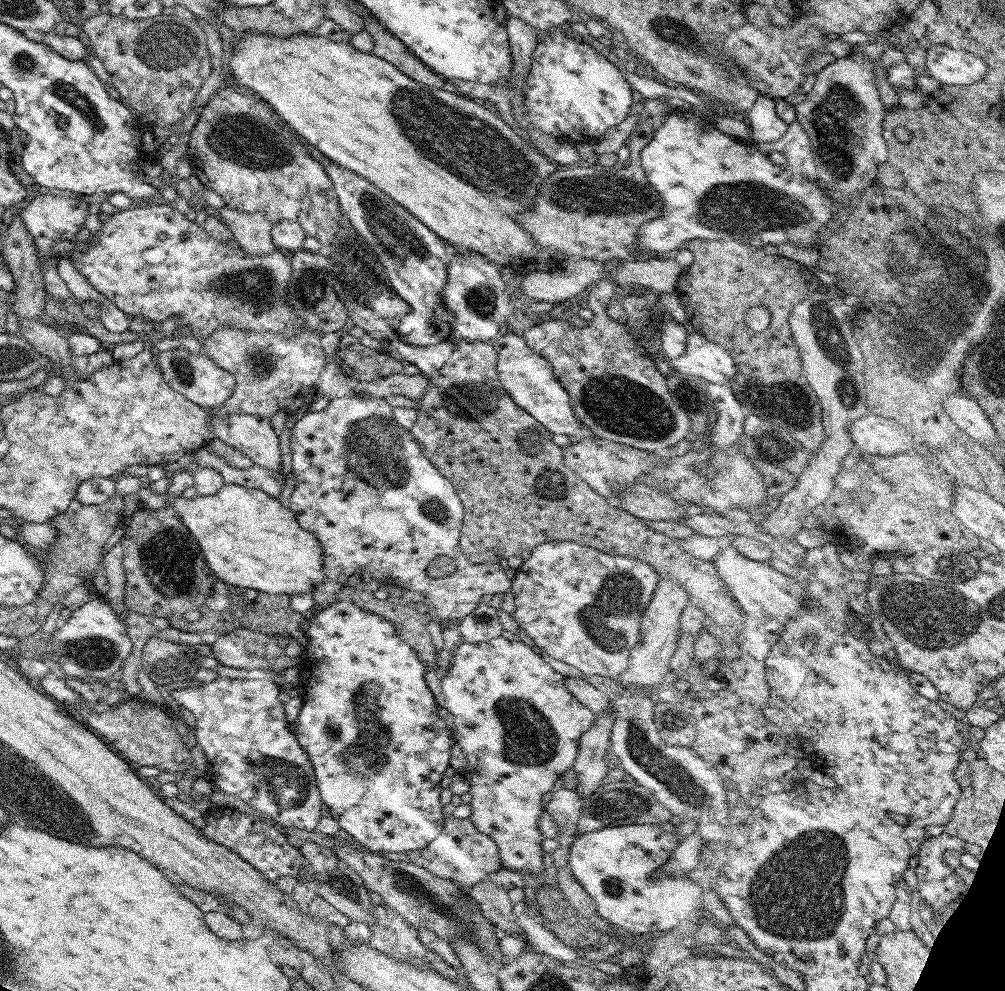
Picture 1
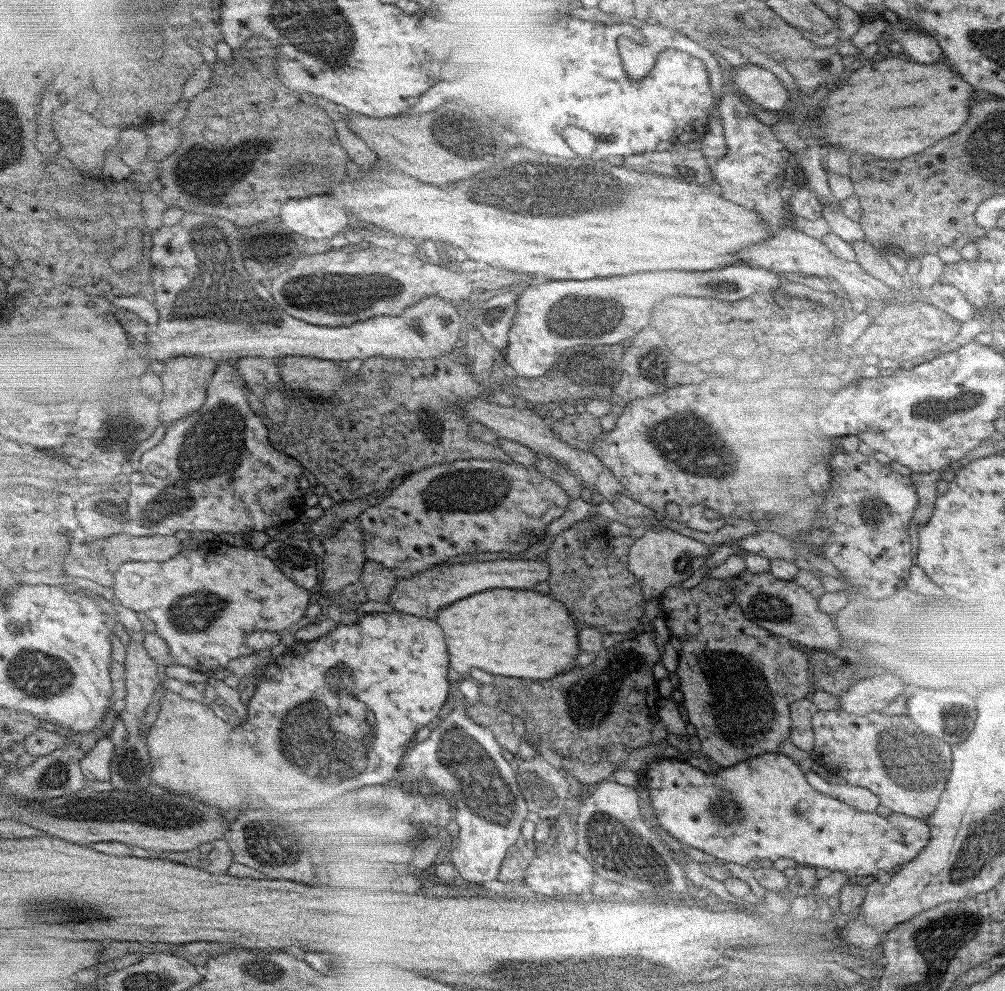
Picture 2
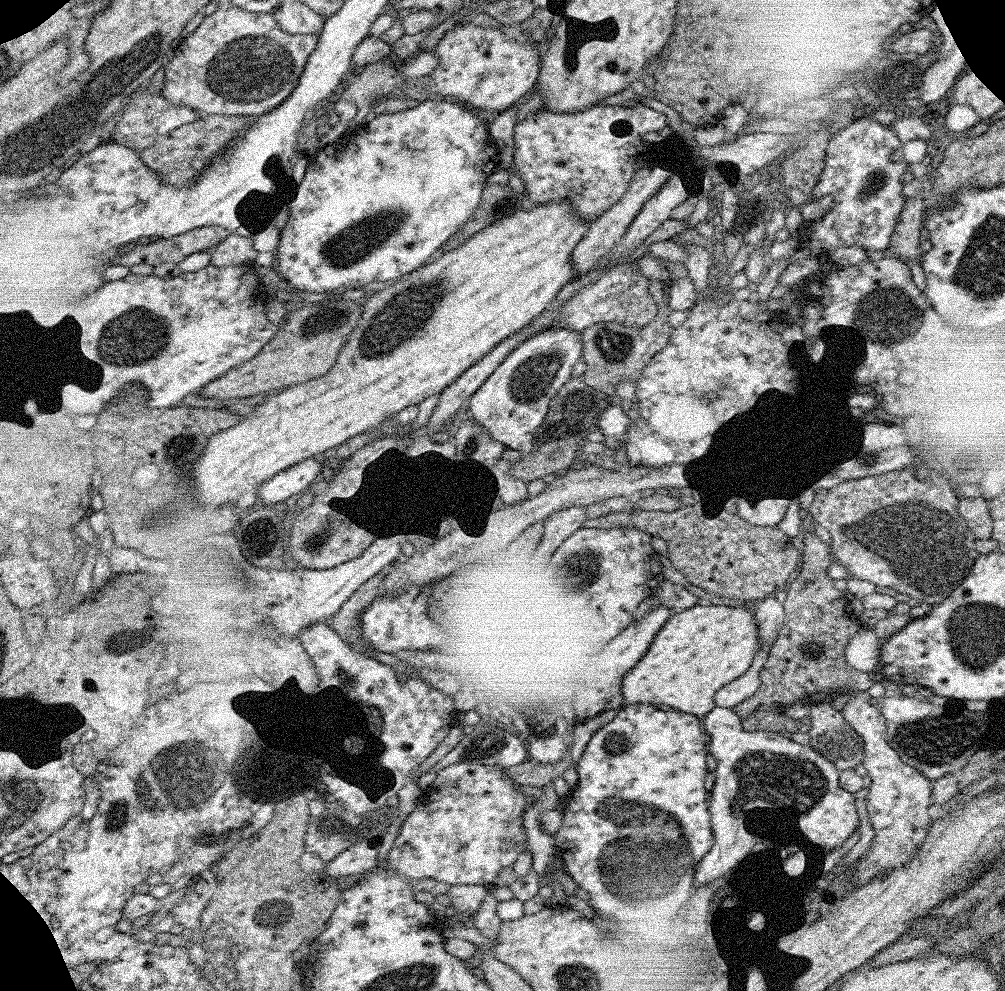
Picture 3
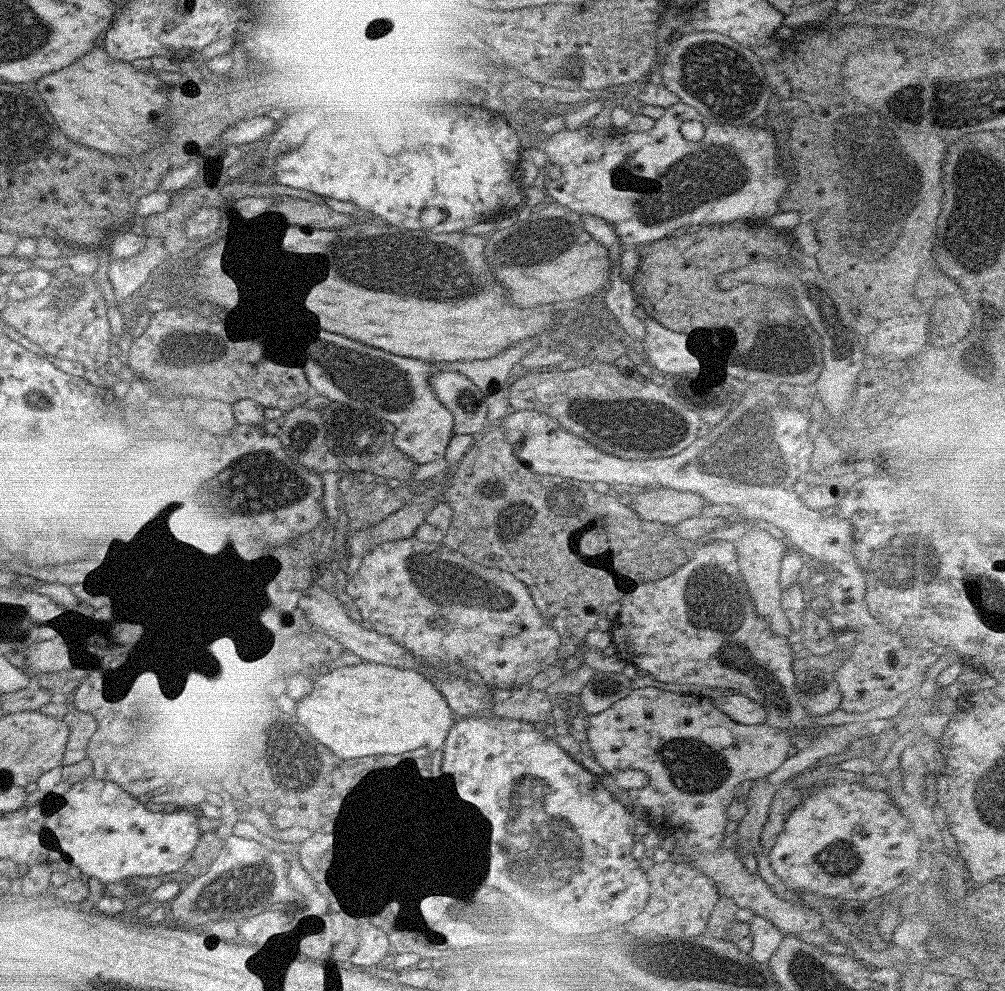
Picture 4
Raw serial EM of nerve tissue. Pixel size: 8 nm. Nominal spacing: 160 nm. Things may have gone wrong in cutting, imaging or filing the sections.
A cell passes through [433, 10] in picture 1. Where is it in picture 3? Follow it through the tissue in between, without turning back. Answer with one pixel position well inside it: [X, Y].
[377, 203]

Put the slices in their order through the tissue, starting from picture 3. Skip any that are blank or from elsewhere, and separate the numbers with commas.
3, 2, 4, 1

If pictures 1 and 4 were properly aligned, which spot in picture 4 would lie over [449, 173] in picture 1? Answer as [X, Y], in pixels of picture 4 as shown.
[384, 291]

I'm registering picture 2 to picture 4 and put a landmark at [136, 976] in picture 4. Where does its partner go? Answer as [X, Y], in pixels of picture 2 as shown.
[689, 942]

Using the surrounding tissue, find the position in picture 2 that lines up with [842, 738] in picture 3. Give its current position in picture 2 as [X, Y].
[554, 794]

